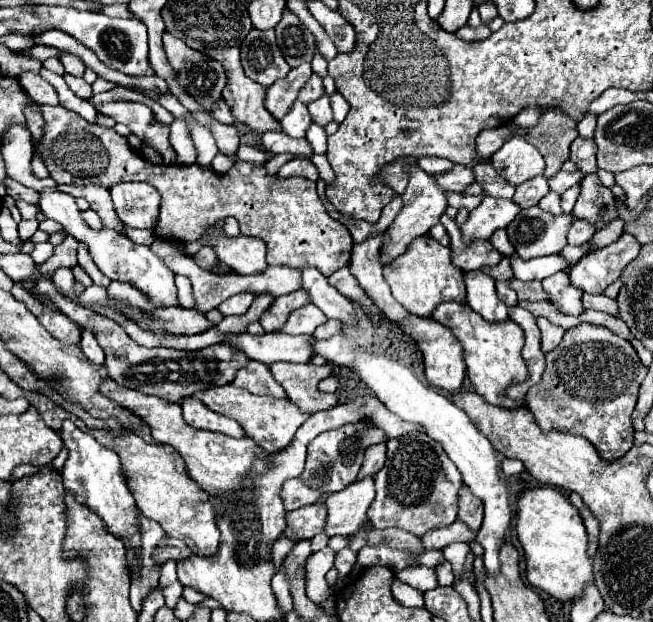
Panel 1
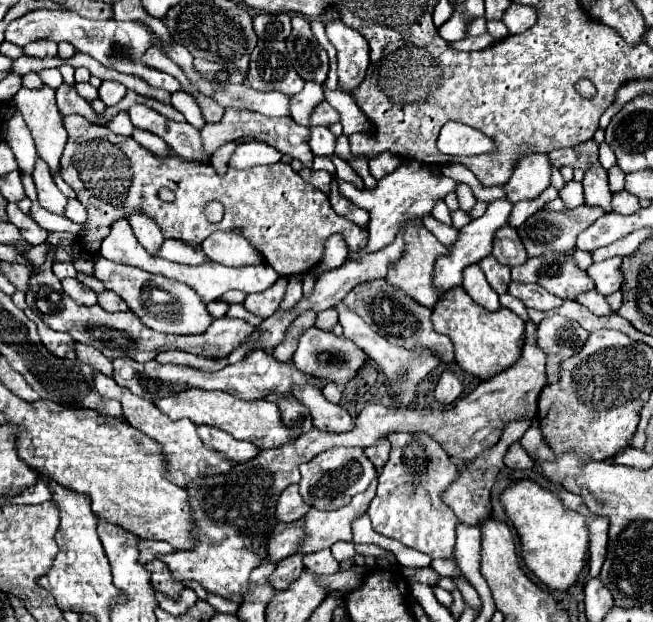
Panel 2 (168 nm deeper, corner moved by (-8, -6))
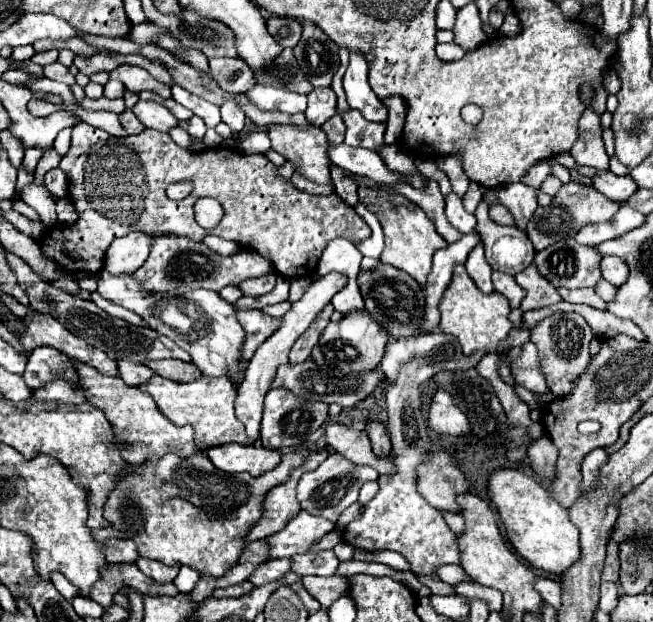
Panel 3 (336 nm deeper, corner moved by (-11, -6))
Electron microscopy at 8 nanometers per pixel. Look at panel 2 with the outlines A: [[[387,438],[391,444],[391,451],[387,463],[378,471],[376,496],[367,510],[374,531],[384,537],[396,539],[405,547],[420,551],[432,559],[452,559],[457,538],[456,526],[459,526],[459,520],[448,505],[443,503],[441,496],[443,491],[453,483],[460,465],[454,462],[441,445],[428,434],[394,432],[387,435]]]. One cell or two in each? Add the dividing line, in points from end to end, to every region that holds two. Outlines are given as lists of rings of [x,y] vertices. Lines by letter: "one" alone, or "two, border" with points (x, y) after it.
A: one

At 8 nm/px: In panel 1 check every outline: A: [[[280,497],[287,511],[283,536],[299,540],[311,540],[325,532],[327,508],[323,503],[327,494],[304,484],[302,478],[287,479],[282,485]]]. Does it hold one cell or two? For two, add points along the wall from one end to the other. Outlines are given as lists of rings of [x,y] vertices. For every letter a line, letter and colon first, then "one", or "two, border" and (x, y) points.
A: two, border (322, 501), (312, 502), (287, 512)

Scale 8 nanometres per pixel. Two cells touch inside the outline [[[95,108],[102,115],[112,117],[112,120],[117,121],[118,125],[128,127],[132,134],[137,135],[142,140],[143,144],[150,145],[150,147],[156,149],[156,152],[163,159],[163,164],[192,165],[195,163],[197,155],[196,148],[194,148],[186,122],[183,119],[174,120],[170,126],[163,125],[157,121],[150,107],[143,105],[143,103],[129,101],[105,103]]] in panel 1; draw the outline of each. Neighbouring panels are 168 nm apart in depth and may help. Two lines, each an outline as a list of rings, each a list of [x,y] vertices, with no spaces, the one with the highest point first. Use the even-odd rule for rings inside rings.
[[[120,101],[111,102],[95,107],[96,111],[112,117],[118,125],[130,129],[142,143],[150,145],[163,159],[163,164],[177,164],[177,155],[169,143],[170,126],[157,121],[150,107],[143,103]]]
[[[183,119],[174,120],[170,125],[169,143],[177,155],[177,164],[192,165],[196,161],[196,148]]]

